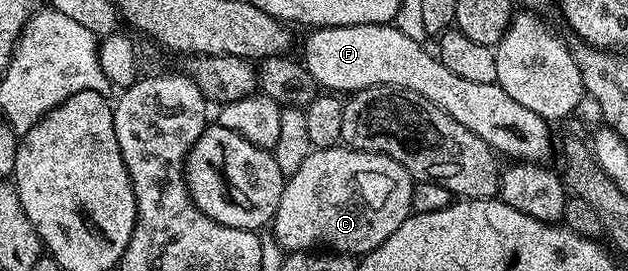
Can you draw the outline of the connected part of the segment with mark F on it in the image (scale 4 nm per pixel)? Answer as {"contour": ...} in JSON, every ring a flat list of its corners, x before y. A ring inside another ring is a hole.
{"contour":[[394,24,385,25,346,25,345,27,325,27,324,29,312,28,311,33,303,41,303,54,301,60,303,66,313,75,316,86,334,91,336,94,354,95,361,89,388,85,394,89,408,89,441,107,461,127,469,127,473,135,477,135,496,154,511,157,515,161,546,162,551,153,551,129,552,126,537,111,529,111,529,107,521,107,517,99,509,99,509,95,497,83,473,83,470,79,461,79,461,75,453,75,441,63,434,52,426,48,426,44,409,39]]}

